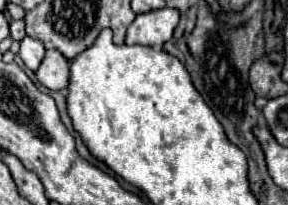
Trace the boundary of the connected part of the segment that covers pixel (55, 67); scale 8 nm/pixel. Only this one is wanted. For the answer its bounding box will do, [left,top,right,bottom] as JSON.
[36,50,70,90]

